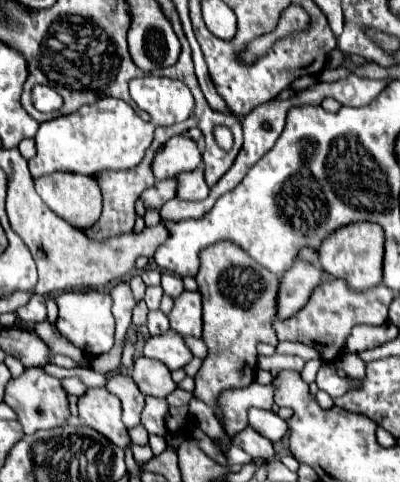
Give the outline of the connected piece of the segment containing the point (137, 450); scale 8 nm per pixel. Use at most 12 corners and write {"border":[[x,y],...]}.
{"border":[[132,444],[132,456],[138,464],[152,458],[150,446]]}

